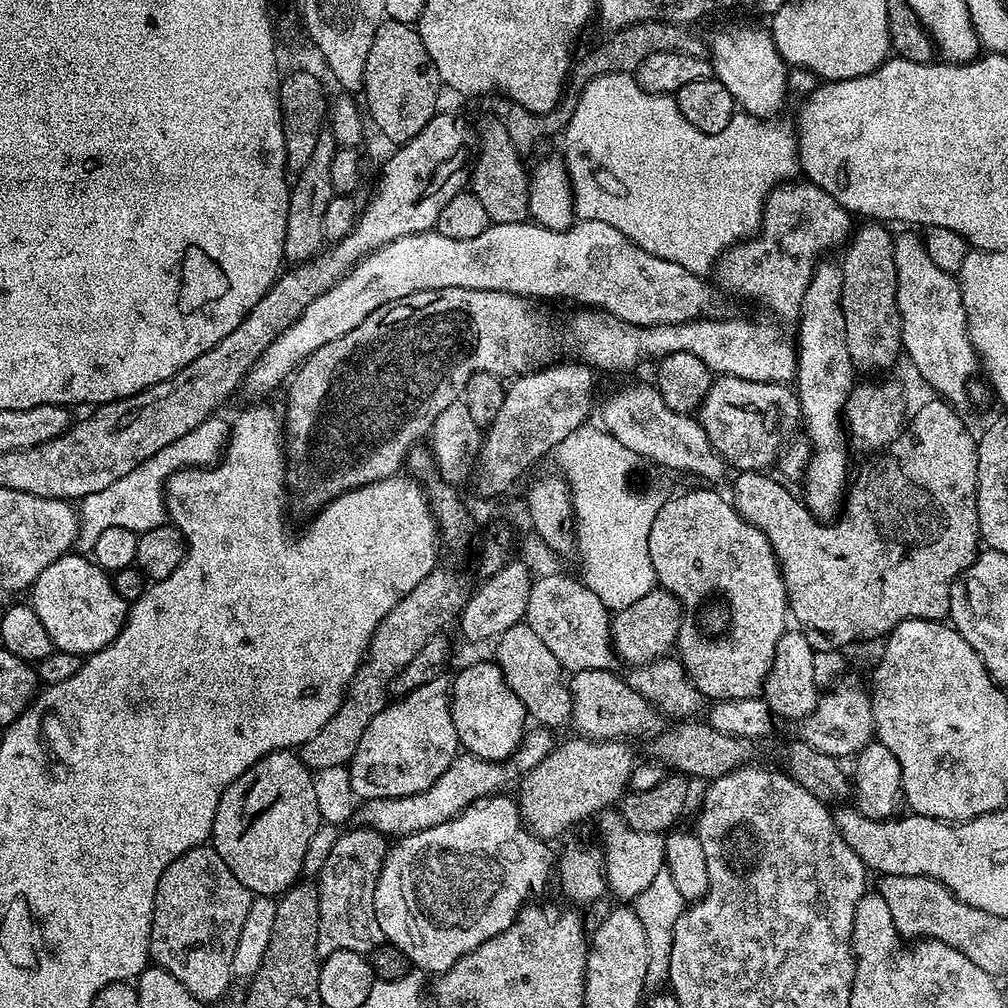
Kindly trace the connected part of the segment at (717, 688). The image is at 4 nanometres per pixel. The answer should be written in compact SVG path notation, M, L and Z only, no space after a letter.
M700 487L702 488L696 488L693 492L684 492L681 496L669 495L664 501L662 510L658 510L658 514L654 518L654 524L650 526L650 562L654 562L654 574L659 587L668 591L680 604L681 626L678 630L674 648L675 651L680 651L678 659L683 664L688 677L691 678L692 684L700 691L701 696L709 701L715 702L717 700L760 696L764 680L772 670L772 659L774 658L774 650L778 644L778 638L786 631L787 624L784 623L789 623L790 620L788 595L786 594L784 579L766 534L755 528L750 522L743 520L725 497L723 500L718 493L711 492L713 490L711 487Z

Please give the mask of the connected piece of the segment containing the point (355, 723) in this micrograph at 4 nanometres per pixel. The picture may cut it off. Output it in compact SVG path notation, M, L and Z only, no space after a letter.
M438 566L410 594L403 596L386 614L386 618L378 626L378 630L372 635L368 644L368 651L364 654L364 663L354 674L354 678L348 687L348 694L332 718L314 738L310 738L299 749L298 755L307 766L313 770L319 770L326 766L345 766L351 761L352 756L358 750L358 742L362 734L366 734L366 726L384 708L390 700L390 685L396 676L430 642L430 638L441 635L448 623L457 619L458 613L464 607L466 592L460 589L460 580L444 566Z

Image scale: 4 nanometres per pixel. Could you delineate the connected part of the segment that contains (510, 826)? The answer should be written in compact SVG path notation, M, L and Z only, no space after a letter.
M504 795L476 799L454 819L412 836L399 837L389 847L374 890L378 926L382 926L385 941L402 950L409 965L425 974L450 970L458 958L514 923L529 899L527 896L538 891L550 876L549 845L525 827L519 805Z

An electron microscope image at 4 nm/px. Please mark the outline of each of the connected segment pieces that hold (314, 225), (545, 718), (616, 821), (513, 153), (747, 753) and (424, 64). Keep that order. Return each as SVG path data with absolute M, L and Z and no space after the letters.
M320 132L318 141L310 162L302 166L300 172L295 173L288 189L288 217L286 218L286 238L284 239L284 258L289 265L306 264L320 255L326 241L322 234L322 218L326 214L326 206L330 206L333 196L330 182L330 165L334 163L337 150L336 139L332 132Z
M525 621L510 626L497 637L494 662L506 678L507 685L514 690L515 696L523 702L525 711L541 727L550 730L569 723L572 714L571 689L566 683L566 674L554 654L543 645L541 638Z
M609 808L604 809L597 815L598 830L602 838L600 849L604 853L604 873L607 891L618 897L619 901L633 901L642 890L653 882L654 877L665 867L665 835L661 832L638 832L630 827L620 817L619 811Z
M503 119L488 120L484 129L478 132L478 151L474 156L472 180L470 176L470 191L486 210L489 221L493 224L509 224L510 222L525 223L528 213L528 185L530 172L524 169L520 161L521 149L517 141L505 128Z
M676 722L676 725L669 732L661 731L651 737L651 740L653 739L651 756L653 761L664 766L673 764L676 767L673 769L677 773L688 778L693 778L692 776L715 778L732 771L733 768L747 765L751 761L748 759L752 756L753 741L730 734L722 734L706 722L700 722L700 724L688 723L692 722Z
M385 19L375 31L366 58L364 106L379 132L394 146L419 134L437 113L438 96L442 93L440 75L426 52L419 31L402 22Z

